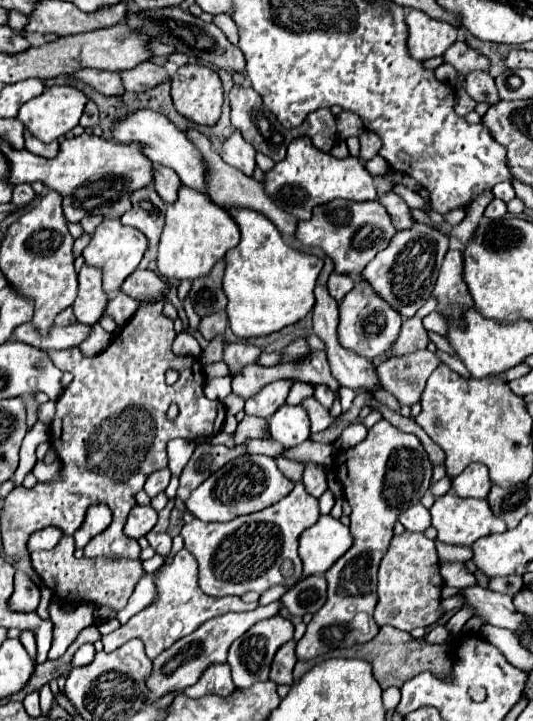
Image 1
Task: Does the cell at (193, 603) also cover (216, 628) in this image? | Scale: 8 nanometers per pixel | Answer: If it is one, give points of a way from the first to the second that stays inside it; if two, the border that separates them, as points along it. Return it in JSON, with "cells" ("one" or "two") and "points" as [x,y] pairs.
{"cells":"two","points":[[153,660],[162,655],[163,651],[169,649],[179,639],[199,630],[203,623],[230,612],[252,611],[258,606]]}

